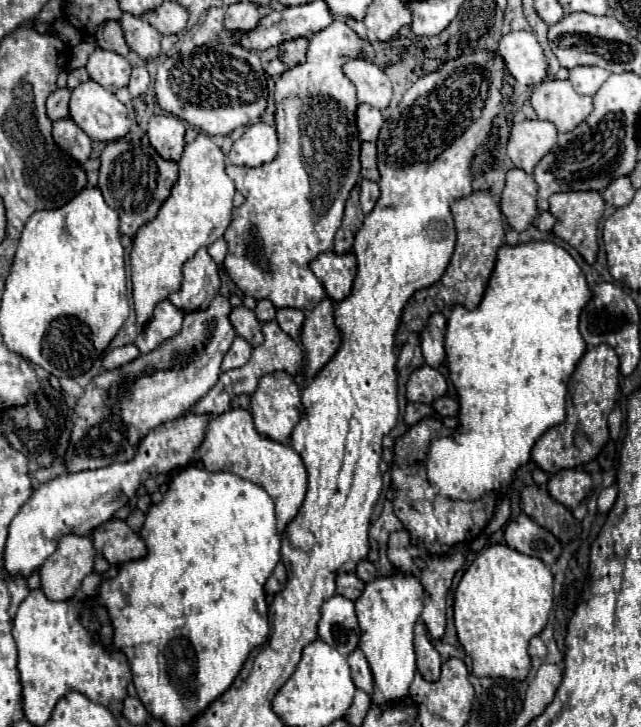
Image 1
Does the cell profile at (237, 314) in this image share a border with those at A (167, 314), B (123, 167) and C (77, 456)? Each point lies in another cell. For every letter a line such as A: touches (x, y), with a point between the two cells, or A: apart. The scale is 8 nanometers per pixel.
A: apart
B: apart
C: touches (230, 322)

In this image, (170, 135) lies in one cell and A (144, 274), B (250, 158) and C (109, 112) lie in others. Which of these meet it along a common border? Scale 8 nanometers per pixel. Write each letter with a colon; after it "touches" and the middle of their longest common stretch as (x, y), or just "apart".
A: touches (182, 152)
B: apart
C: apart

